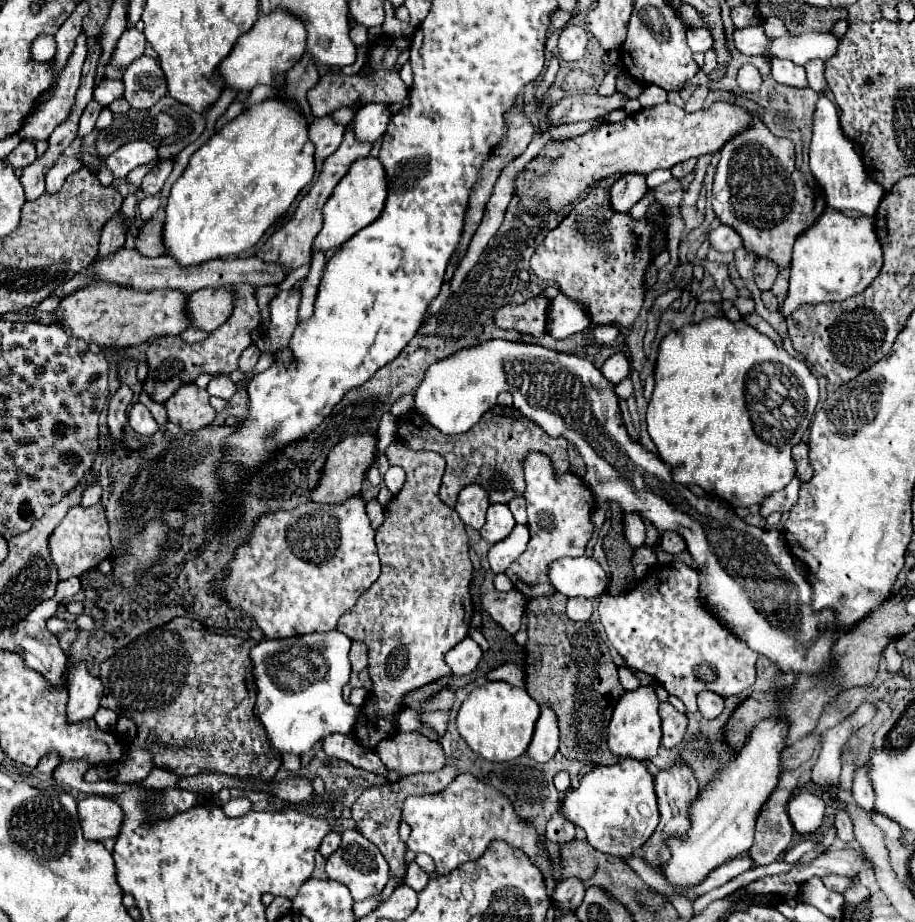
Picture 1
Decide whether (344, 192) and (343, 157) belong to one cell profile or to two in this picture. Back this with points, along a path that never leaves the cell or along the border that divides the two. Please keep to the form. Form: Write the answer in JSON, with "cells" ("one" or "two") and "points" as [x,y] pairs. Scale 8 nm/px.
{"cells":"two","points":[[315,238],[319,231],[321,231],[324,223],[323,205],[325,205],[331,193],[335,190],[337,183],[341,181],[355,161],[370,156]]}

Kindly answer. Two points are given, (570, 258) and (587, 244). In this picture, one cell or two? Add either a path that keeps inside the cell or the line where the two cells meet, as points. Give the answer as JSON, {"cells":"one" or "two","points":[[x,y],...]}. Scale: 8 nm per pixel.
{"cells":"one","points":[[584,258]]}

